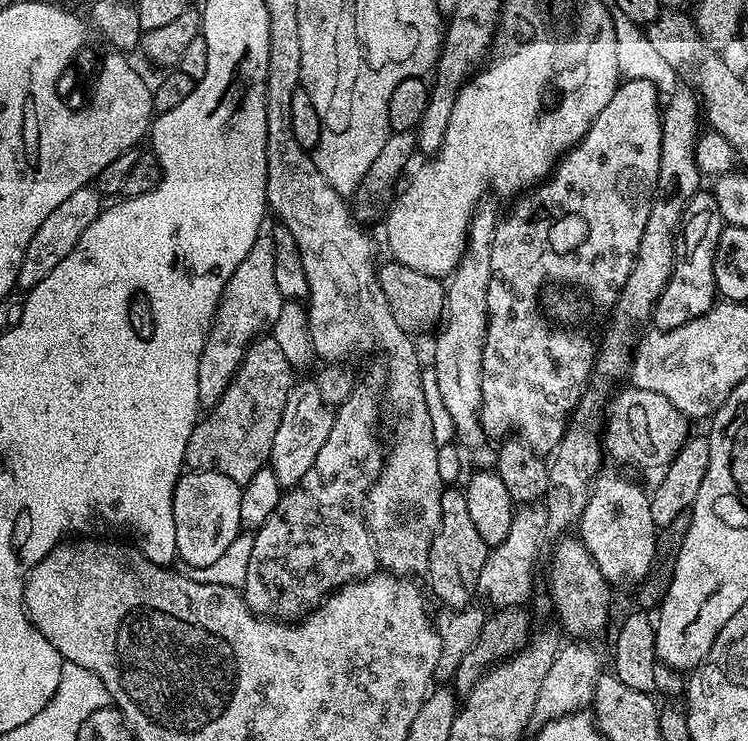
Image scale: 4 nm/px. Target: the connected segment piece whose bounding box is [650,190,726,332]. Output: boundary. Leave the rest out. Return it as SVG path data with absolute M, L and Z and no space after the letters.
M701 190L694 198L690 198L684 211L682 247L678 252L676 268L652 311L650 324L653 329L661 332L674 330L694 318L704 316L717 303L714 258L725 227L722 214L718 210L718 202L711 191Z

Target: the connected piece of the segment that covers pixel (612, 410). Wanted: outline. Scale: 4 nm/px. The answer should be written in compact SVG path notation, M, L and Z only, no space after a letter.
M625 386L611 397L606 408L606 423L602 429L605 453L622 463L637 464L640 468L663 469L678 454L678 450L689 439L690 421L678 410L678 406L654 390L642 390Z

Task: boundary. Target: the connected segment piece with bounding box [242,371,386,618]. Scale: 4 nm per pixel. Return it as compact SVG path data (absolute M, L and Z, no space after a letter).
M383 371L368 372L362 378L357 379L350 398L346 398L346 402L342 402L335 409L330 426L330 435L326 438L322 450L318 450L318 458L314 458L310 470L306 470L306 474L302 474L300 481L281 495L278 506L274 506L274 514L270 514L270 518L266 518L266 522L262 522L262 526L255 529L252 536L252 549L250 550L250 566L246 566L246 582L242 589L244 601L251 606L253 612L265 618L303 618L343 584L350 584L353 580L365 580L367 576L371 576L377 571L376 543L372 541L372 535L369 534L365 524L364 505L368 498L368 491L371 490L373 482L380 476L380 471L384 469L386 448L385 445L380 445L380 436L376 433L376 423L380 420L382 393L385 388L386 376Z

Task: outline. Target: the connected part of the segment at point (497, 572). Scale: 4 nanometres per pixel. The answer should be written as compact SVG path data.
M543 503L521 504L512 513L510 534L489 551L486 566L478 574L477 593L492 603L493 609L509 608L515 604L527 605L532 596L532 582L536 576L536 562L540 558L540 547L548 536L548 510Z

